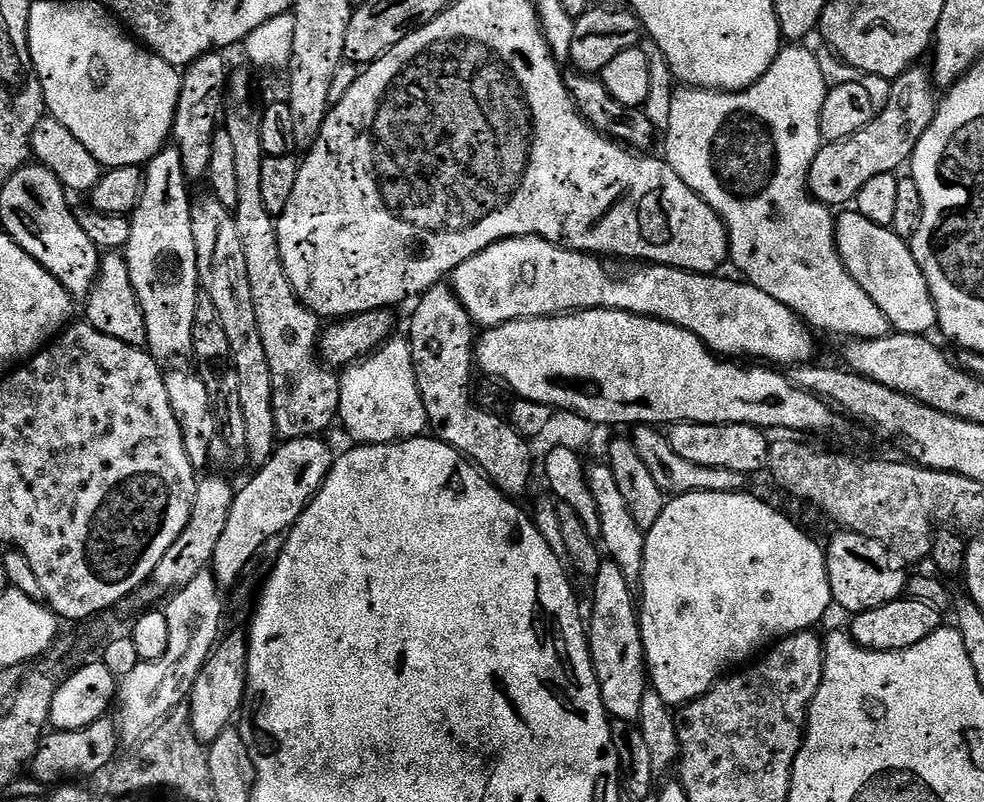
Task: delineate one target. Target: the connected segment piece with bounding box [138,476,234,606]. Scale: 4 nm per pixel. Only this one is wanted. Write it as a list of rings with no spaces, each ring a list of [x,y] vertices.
[[[212,476],[209,480],[201,479],[196,486],[194,502],[190,510],[190,522],[186,522],[186,530],[178,534],[174,546],[166,550],[162,557],[162,562],[154,570],[151,580],[144,584],[138,590],[138,597],[144,606],[152,606],[155,600],[162,596],[175,594],[186,586],[186,582],[191,582],[198,578],[198,574],[205,571],[211,565],[214,558],[214,549],[226,531],[226,521],[230,519],[230,510],[232,509],[232,497],[234,488],[231,488],[220,476]]]

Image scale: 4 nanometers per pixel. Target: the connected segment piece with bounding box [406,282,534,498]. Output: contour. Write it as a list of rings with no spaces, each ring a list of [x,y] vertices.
[[[444,282],[435,284],[415,304],[406,339],[412,345],[412,365],[431,431],[475,464],[505,496],[520,498],[532,484],[532,451],[507,419],[488,413],[474,399],[474,325],[467,310]]]

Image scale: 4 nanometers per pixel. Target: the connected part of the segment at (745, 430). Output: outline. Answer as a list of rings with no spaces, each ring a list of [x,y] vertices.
[[[674,424],[667,429],[666,435],[674,454],[686,458],[686,462],[694,462],[694,466],[725,468],[741,474],[768,468],[770,440],[764,437],[767,435],[762,428],[749,424]]]

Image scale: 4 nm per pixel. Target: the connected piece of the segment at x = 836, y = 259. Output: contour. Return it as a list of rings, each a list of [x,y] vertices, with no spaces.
[[[792,42],[781,47],[776,60],[770,66],[770,70],[766,70],[766,74],[762,74],[762,78],[758,82],[754,82],[743,92],[714,92],[691,86],[680,90],[684,92],[678,93],[668,104],[668,137],[664,140],[665,154],[663,153],[663,155],[666,157],[666,163],[678,174],[678,178],[682,178],[682,182],[686,182],[688,189],[699,194],[700,199],[704,200],[719,214],[720,220],[728,229],[731,263],[733,265],[736,263],[737,270],[741,272],[737,273],[747,283],[758,286],[758,290],[766,290],[766,294],[770,294],[770,298],[778,298],[778,302],[782,302],[791,312],[795,312],[801,320],[807,322],[813,329],[819,330],[821,328],[824,332],[833,332],[836,336],[848,336],[844,338],[851,338],[852,340],[873,340],[879,336],[889,335],[888,319],[886,314],[882,314],[882,310],[878,310],[874,298],[870,298],[870,294],[866,294],[866,290],[862,290],[862,286],[858,286],[858,282],[854,282],[851,273],[844,268],[840,251],[836,248],[836,220],[834,219],[833,209],[826,204],[819,204],[819,202],[813,200],[812,194],[808,190],[808,171],[822,143],[820,119],[822,118],[822,108],[826,102],[829,87],[838,84],[866,86],[866,94],[870,94],[873,109],[879,110],[886,106],[886,102],[890,102],[892,81],[884,79],[883,76],[870,76],[856,68],[851,68],[831,50],[824,50],[819,60],[810,49],[803,48],[804,46],[803,43]]]

